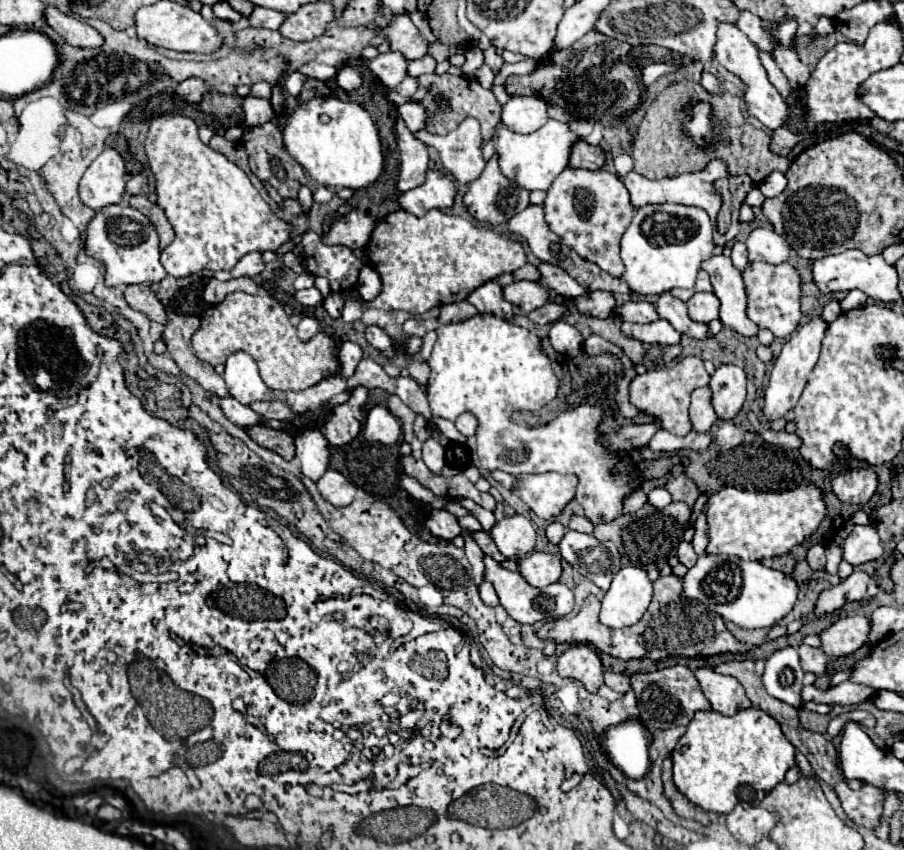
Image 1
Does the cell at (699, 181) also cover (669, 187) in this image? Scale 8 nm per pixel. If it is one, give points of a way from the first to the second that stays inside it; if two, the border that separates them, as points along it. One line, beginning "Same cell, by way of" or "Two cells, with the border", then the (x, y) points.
Same cell, by way of (684, 185)

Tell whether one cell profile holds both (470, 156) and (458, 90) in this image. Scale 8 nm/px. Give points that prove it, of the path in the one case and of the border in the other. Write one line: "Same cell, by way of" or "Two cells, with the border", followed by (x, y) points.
Two cells, with the border (426, 130), (437, 135), (448, 134), (448, 132), (455, 130), (466, 118), (472, 117), (481, 123), (483, 145)

